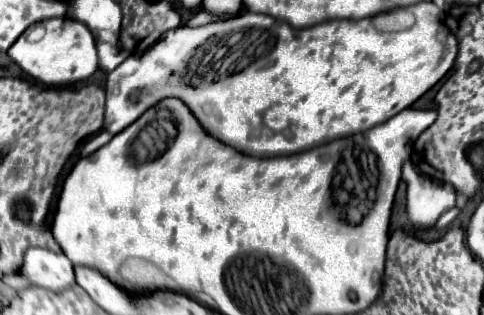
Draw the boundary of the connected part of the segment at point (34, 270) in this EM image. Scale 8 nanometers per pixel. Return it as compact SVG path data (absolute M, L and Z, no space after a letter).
M32 247L24 255L20 273L16 275L16 289L40 285L50 291L64 291L74 285L72 261L64 253Z

